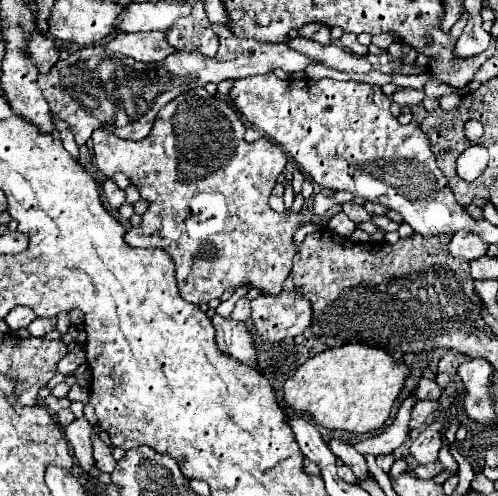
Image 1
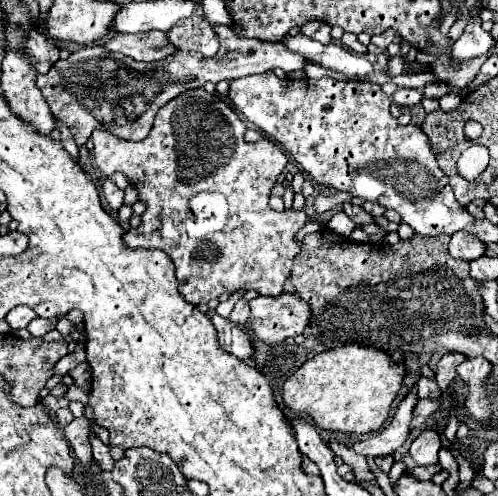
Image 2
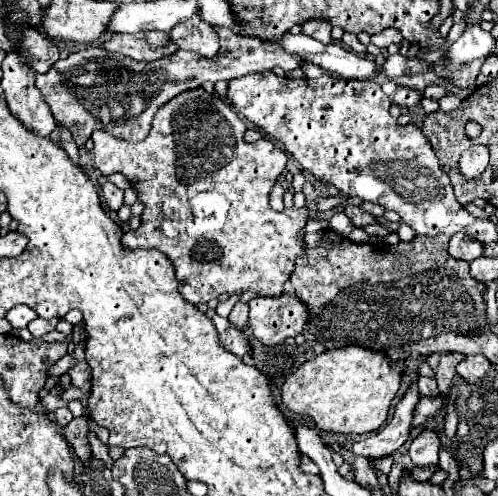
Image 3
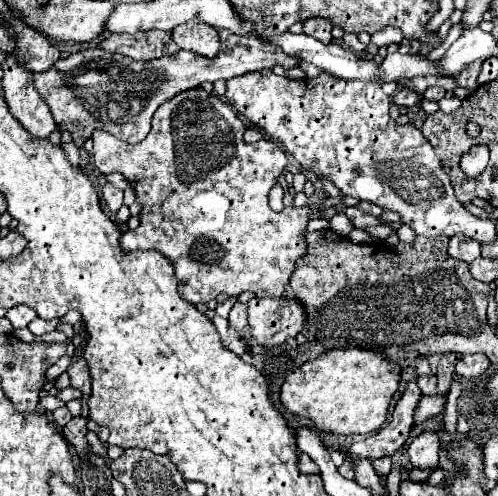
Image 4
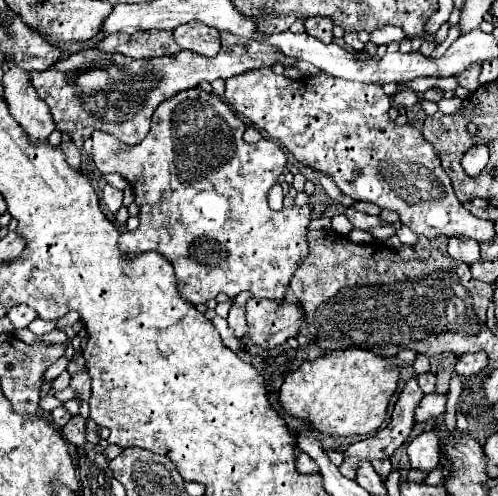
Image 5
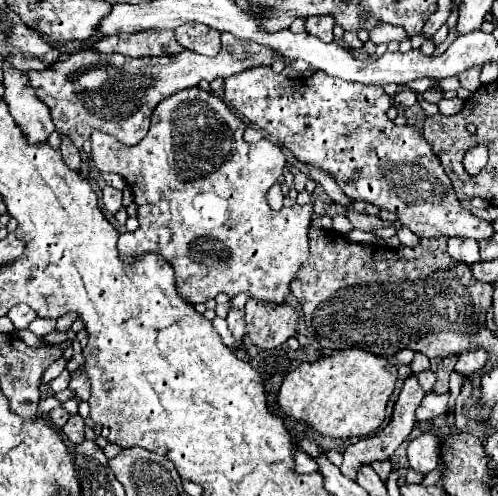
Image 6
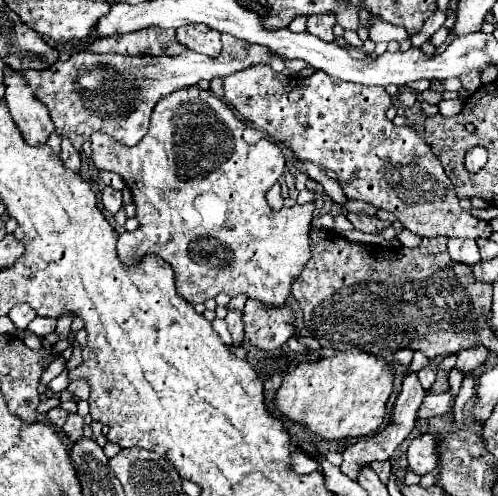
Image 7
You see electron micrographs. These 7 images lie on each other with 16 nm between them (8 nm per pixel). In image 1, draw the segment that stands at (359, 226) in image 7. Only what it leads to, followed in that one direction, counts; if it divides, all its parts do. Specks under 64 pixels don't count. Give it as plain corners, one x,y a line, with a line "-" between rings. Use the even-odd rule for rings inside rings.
346,202
346,204
342,204
342,210
344,210
346,216
348,216
352,222
356,222
356,224
360,224
360,222
372,222
372,216
370,216
362,206
358,206
358,204

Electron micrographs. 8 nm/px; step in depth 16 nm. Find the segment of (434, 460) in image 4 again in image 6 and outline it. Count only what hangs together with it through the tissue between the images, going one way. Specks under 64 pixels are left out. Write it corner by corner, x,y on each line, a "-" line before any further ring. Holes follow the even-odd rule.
426,432
414,438
408,446
408,462
414,472
428,474
438,466
438,452
436,452
438,436

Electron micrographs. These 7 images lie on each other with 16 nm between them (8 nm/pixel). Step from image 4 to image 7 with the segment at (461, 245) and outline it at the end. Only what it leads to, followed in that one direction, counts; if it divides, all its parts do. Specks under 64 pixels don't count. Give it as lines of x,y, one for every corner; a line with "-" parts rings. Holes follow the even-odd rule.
450,238
448,240
448,254
454,262
462,262
468,266
476,266
482,262
478,246
474,240
460,240
460,238

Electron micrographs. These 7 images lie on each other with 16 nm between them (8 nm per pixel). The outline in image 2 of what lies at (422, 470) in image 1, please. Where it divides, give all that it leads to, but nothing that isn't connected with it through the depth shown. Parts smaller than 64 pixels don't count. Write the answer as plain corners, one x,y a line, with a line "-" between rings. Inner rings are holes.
430,464
430,466
416,466
412,470
412,476
418,478
418,480
430,480
436,472
440,472
440,464

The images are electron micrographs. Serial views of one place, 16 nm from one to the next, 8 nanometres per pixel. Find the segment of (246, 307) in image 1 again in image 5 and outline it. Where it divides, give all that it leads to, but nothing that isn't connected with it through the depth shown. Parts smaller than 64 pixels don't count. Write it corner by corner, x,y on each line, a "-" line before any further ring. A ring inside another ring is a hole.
232,306
230,308
230,314
228,314
228,326
236,332
236,336
244,338
246,336
246,320
244,320
246,312
244,312
244,306

